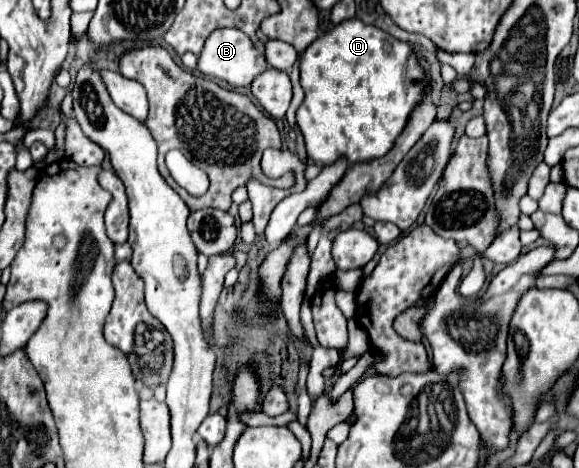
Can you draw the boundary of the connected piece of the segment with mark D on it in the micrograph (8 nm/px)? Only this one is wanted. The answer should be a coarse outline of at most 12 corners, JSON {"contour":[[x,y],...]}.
{"contour":[[357,17],[301,57],[297,123],[331,165],[383,157],[421,101],[409,43]]}

